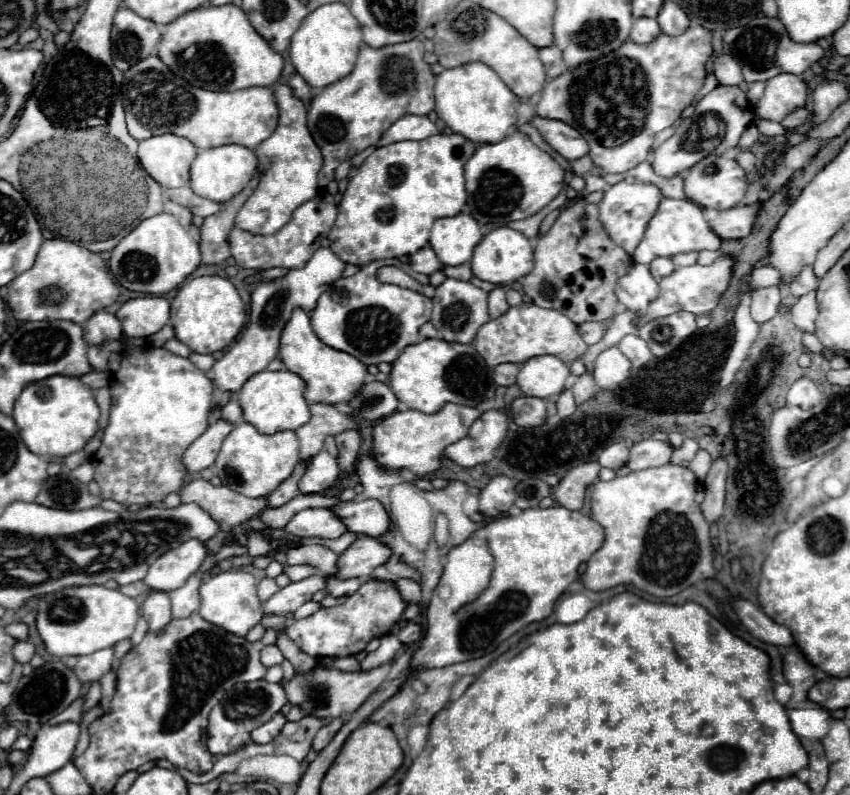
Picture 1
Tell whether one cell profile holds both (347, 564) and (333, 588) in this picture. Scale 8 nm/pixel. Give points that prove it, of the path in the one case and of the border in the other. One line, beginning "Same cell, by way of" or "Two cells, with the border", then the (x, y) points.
Two cells, with the border (332, 578), (335, 580), (350, 580), (353, 578), (358, 578), (363, 581)

